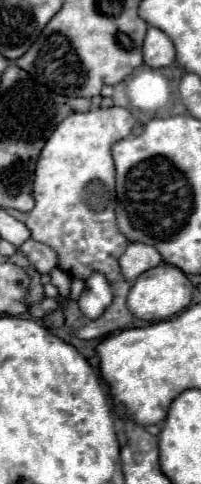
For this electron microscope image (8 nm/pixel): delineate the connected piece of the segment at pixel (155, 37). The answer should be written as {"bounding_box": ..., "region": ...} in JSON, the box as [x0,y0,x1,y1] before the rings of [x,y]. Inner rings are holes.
{"bounding_box":[144,27,176,69],"region":[[[150,27],[144,39],[144,63],[150,69],[162,69],[172,65],[174,59],[176,59],[176,51],[168,35],[164,35],[156,27]]]}

